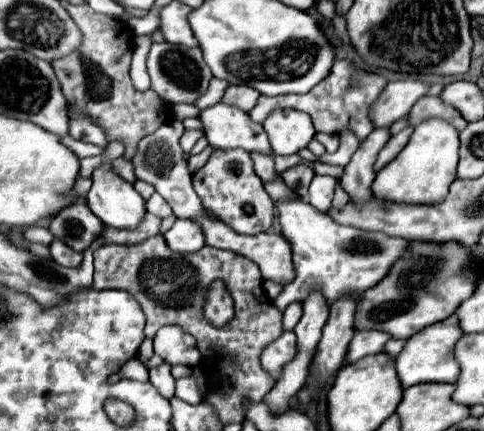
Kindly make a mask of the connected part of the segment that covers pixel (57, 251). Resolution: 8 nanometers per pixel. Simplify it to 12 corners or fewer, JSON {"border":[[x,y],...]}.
{"border":[[61,240],[49,246],[53,260],[61,266],[79,266],[81,254]]}

